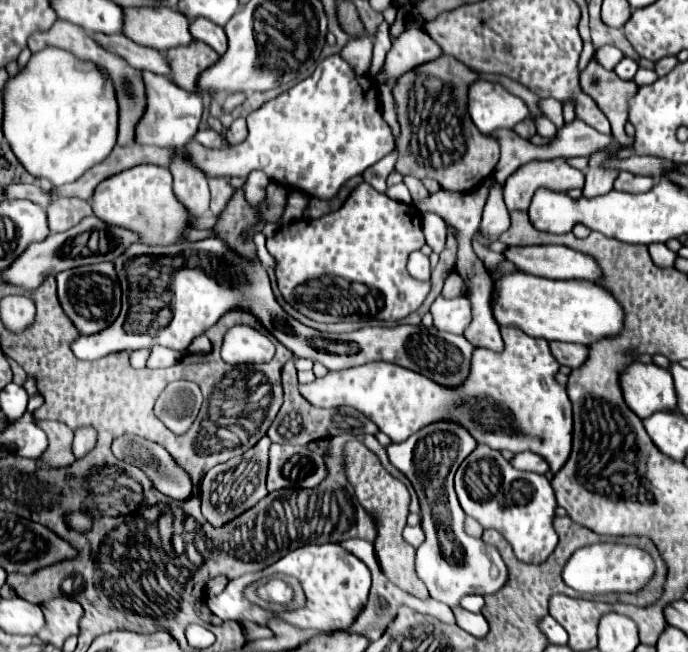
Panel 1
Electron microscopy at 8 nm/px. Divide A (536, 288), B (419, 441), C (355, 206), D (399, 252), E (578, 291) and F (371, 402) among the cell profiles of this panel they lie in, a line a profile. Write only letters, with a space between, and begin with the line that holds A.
A E
B
C D
F

